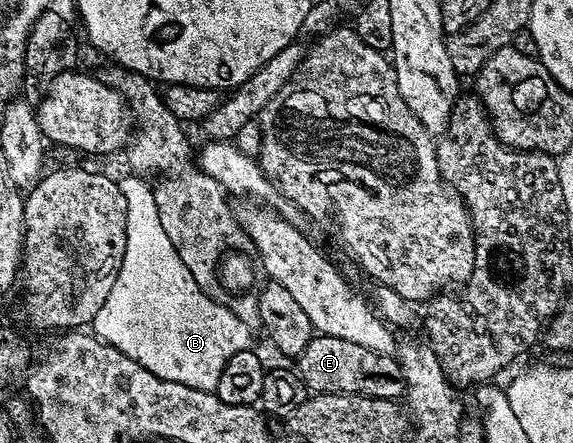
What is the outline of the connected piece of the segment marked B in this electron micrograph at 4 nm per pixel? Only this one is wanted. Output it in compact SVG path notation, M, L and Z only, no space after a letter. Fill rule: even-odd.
M133 172L127 175L117 179L126 201L124 254L104 308L94 317L93 333L164 380L214 391L224 364L236 352L251 349L251 323L240 320L198 287L160 224L151 183Z

